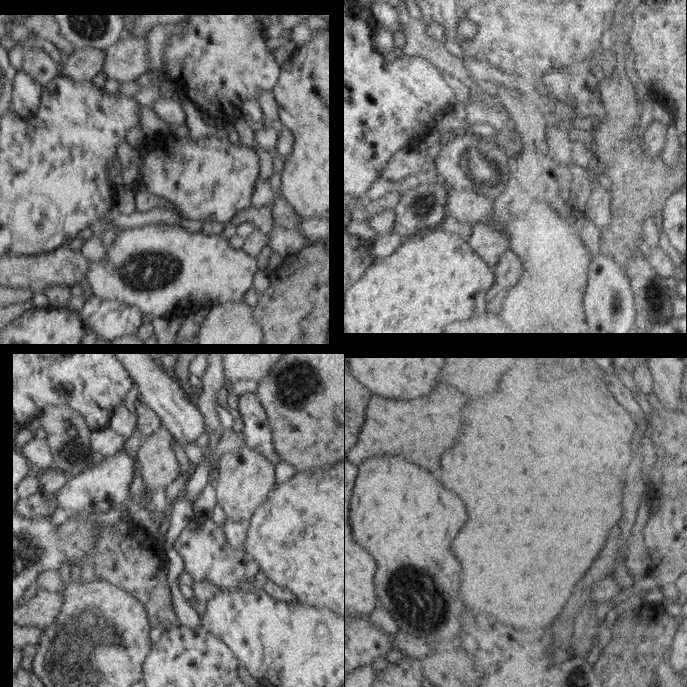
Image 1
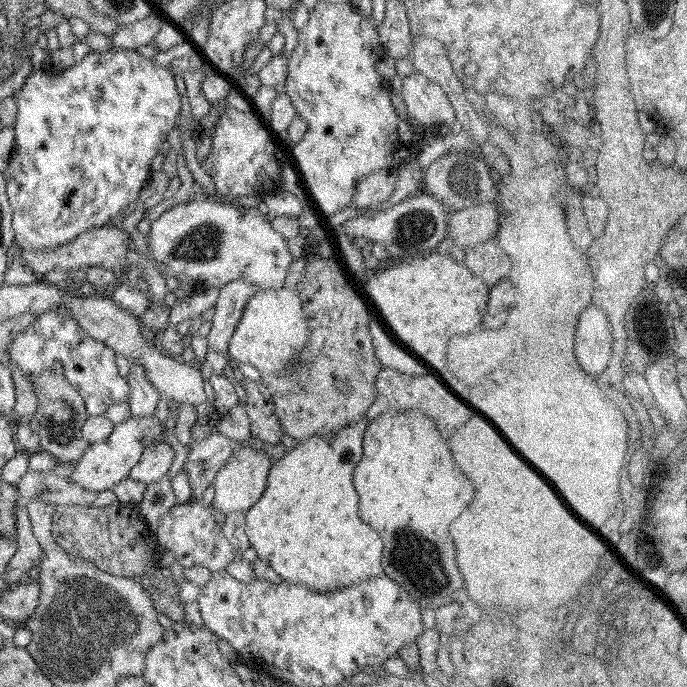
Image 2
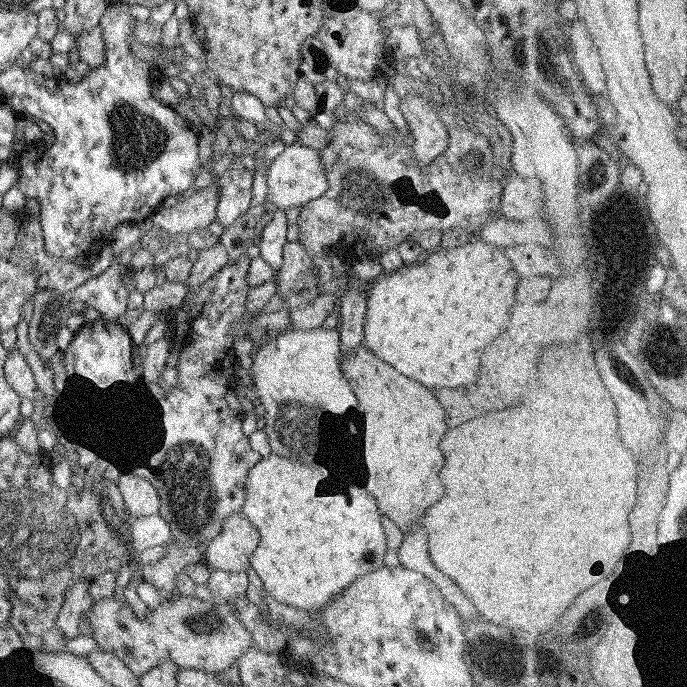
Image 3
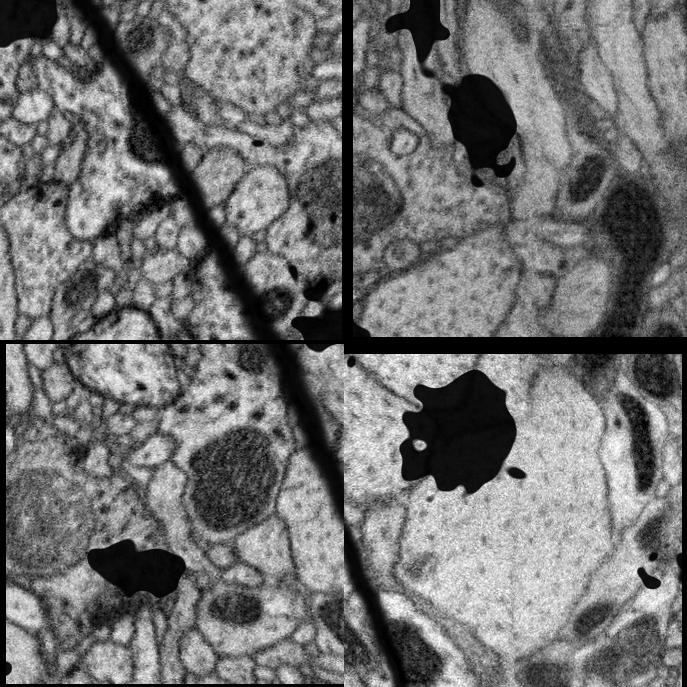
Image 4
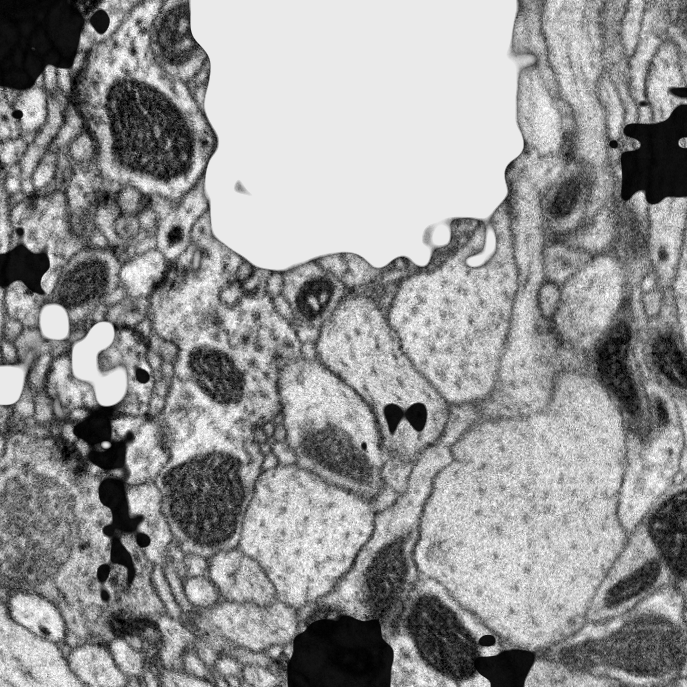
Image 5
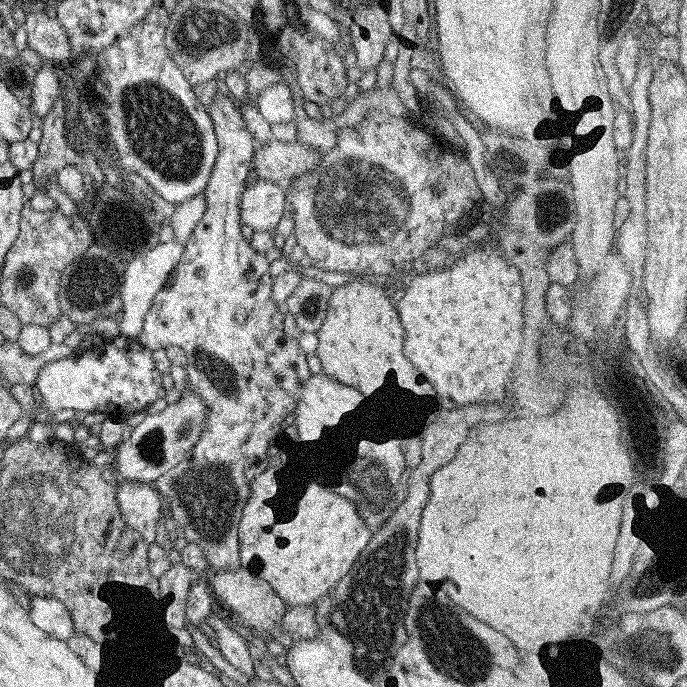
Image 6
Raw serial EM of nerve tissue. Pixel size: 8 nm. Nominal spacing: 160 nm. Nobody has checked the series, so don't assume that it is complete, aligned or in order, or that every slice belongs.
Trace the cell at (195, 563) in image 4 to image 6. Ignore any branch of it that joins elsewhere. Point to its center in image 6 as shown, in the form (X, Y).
(140, 504)

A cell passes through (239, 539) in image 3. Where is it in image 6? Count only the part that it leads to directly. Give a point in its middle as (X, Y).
(250, 598)

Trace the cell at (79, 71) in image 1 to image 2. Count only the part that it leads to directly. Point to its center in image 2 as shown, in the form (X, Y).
(141, 34)

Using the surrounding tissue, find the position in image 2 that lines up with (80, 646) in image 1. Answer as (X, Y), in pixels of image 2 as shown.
(71, 634)

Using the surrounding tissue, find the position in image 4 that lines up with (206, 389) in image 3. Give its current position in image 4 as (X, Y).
(244, 370)

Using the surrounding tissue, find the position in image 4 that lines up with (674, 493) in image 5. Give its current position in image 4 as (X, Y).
(660, 507)

